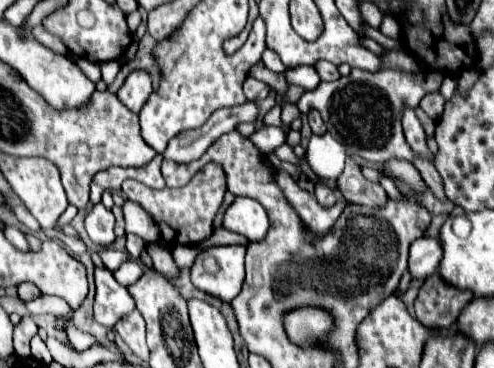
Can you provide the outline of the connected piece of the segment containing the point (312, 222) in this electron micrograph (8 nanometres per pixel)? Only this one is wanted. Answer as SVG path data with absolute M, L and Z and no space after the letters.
M276 170L274 172L274 178L278 182L278 186L284 190L288 202L296 208L296 212L300 214L304 226L310 230L310 232L316 232L316 236L324 236L330 232L330 228L334 226L334 222L338 220L338 216L342 214L342 210L346 208L346 200L338 200L334 206L326 208L326 206L320 206L320 202L316 200L316 196L312 192L306 192L302 190L296 180L292 180L286 172L282 170Z

